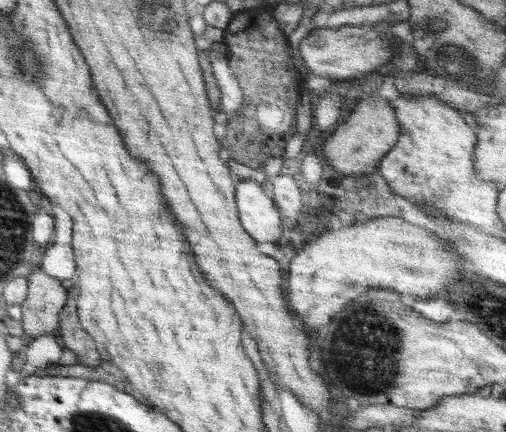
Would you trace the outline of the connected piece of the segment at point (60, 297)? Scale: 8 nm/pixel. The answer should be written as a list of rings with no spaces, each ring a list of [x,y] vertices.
[[[35,269],[31,275],[26,276],[29,281],[29,294],[26,301],[20,306],[22,307],[23,318],[21,320],[23,331],[32,339],[45,335],[56,336],[59,330],[58,315],[65,307],[67,299],[67,289],[61,285],[61,281],[55,277],[47,275],[43,269]]]

